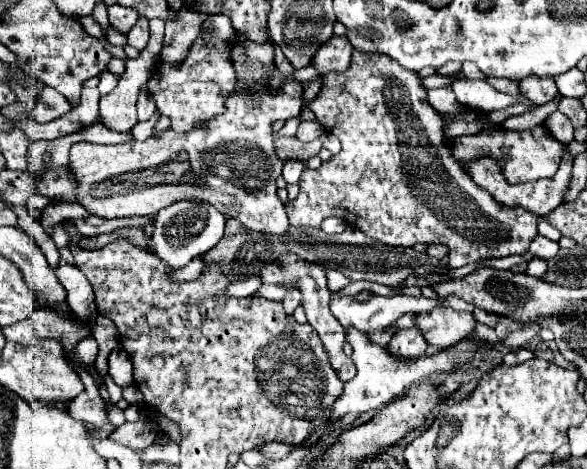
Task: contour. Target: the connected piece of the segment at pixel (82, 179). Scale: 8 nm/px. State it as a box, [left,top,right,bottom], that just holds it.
[71,33,303,237]

